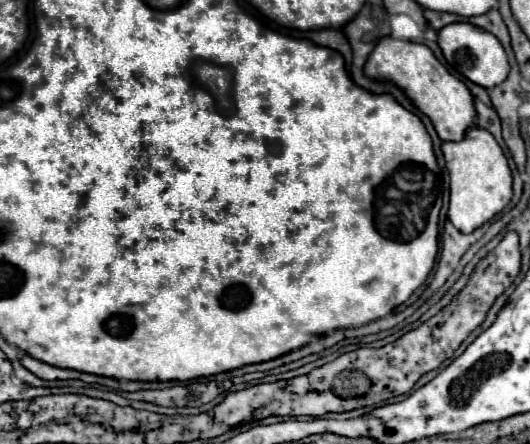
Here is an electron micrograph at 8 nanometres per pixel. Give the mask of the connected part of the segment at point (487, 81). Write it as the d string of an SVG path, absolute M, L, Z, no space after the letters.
M452 23L452 25L446 25L444 29L440 29L438 45L450 67L454 67L460 75L470 79L472 83L482 85L486 89L500 85L510 73L508 57L506 57L504 47L500 45L500 41L490 31L484 31L470 23Z

